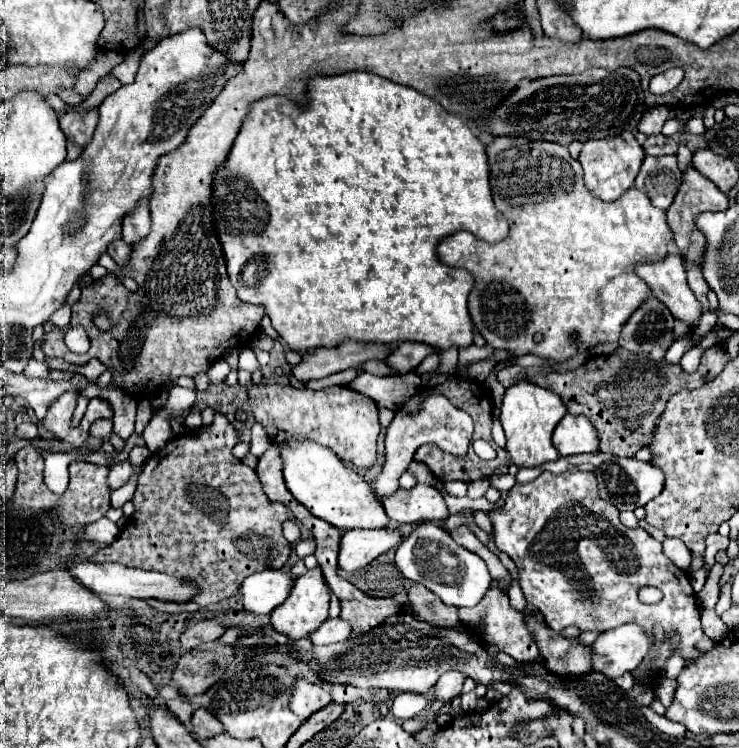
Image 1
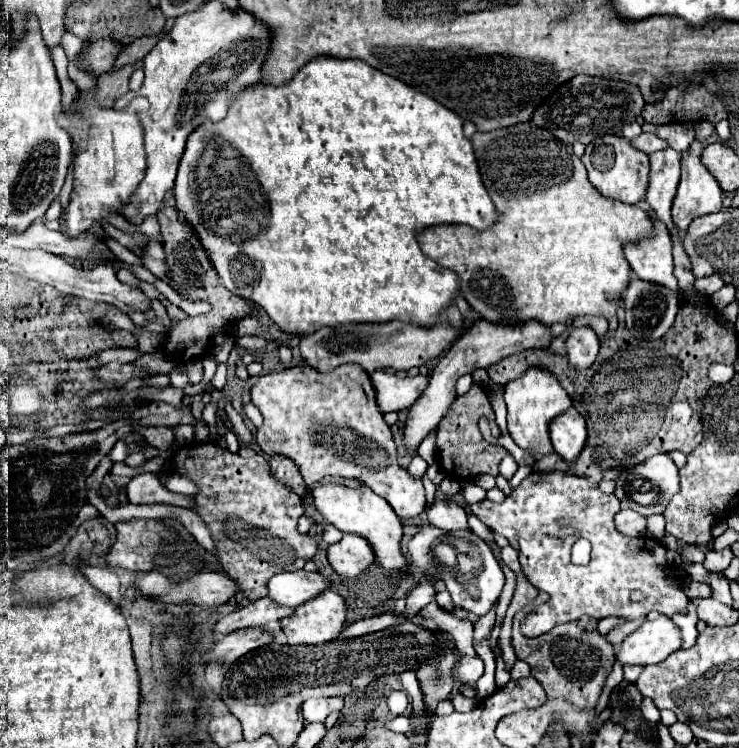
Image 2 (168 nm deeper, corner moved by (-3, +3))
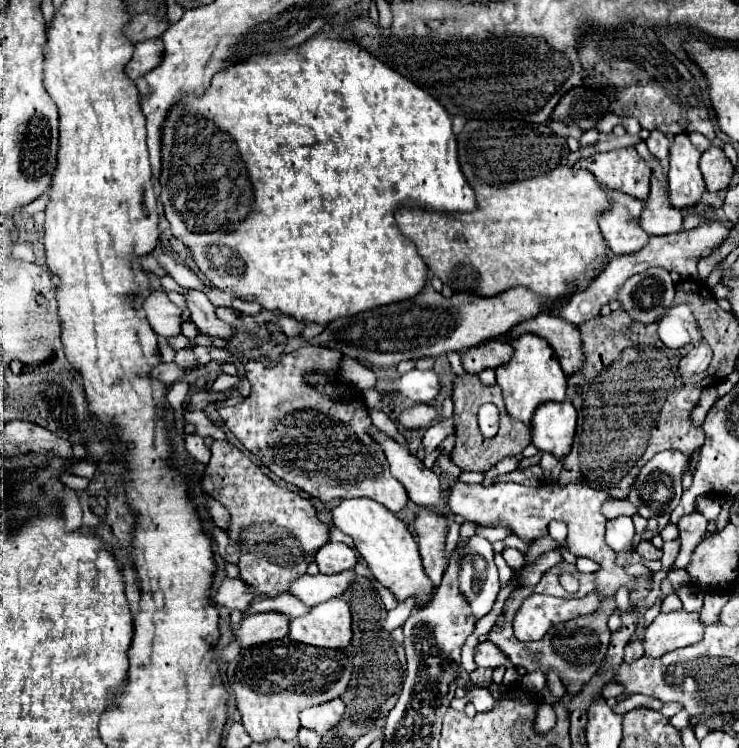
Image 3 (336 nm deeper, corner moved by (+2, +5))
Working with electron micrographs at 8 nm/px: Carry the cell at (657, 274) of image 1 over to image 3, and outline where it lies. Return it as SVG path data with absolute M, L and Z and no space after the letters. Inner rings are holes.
M606 189L606 193L612 207L600 215L598 225L608 241L608 247L614 251L614 255L640 251L650 241L650 235L638 225L638 217L646 203L620 191Z

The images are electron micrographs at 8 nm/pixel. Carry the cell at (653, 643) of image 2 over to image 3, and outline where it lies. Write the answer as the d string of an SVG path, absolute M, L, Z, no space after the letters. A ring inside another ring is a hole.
M684 609L660 613L646 629L642 645L648 657L660 657L662 653L698 643L702 639L702 631L704 623L700 621L700 613L688 613Z

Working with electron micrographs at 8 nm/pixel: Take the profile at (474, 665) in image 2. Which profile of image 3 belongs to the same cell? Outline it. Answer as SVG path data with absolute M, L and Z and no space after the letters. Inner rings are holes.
M482 641L478 647L476 647L476 665L478 667L514 667L510 663L510 659L506 659L506 655L502 655L502 651L498 651L498 647L492 643L492 641Z

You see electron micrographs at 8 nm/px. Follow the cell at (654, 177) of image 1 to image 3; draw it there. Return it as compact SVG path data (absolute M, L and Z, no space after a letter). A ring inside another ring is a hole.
M652 131L646 139L646 145L654 157L660 159L662 165L668 165L668 151L670 151L670 139L662 131Z

